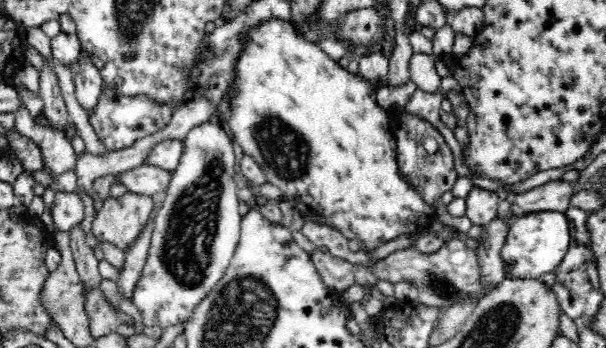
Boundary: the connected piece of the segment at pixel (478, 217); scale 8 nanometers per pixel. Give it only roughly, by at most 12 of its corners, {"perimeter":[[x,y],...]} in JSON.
{"perimeter":[[474,187],[464,201],[472,225],[498,217],[500,198]]}

